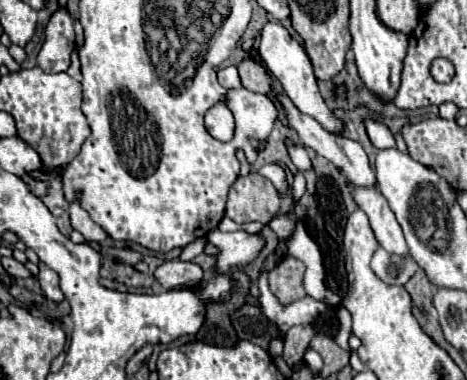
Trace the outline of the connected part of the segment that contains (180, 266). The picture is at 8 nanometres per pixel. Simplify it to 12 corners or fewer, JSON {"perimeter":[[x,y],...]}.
{"perimeter":[[169,260],[155,270],[163,290],[193,286],[203,270],[193,262]]}

